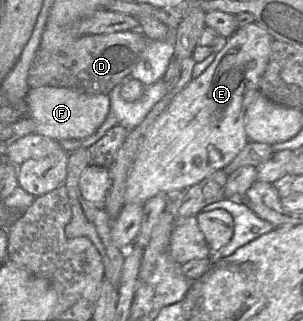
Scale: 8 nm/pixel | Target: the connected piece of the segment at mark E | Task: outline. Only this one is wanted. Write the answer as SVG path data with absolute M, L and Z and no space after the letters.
M255 22L237 29L216 54L212 64L174 97L170 106L153 123L140 146L128 174L125 204L144 204L157 194L184 191L215 171L224 169L237 156L249 141L244 127L244 114L251 102L251 94L259 91L272 41L271 35Z

